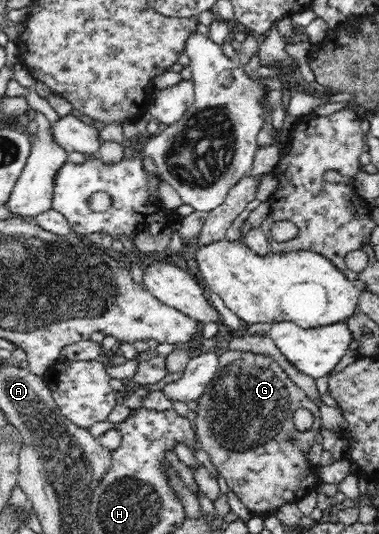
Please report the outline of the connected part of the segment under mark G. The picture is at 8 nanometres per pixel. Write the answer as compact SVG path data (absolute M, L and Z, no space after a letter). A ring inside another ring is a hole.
M228 349L220 352L219 364L217 376L197 400L194 423L197 440L209 454L217 472L226 479L228 488L253 515L262 518L274 516L279 506L297 503L320 484L318 468L312 467L305 457L322 427L318 405L269 356ZM298 408L306 408L313 414L313 425L309 430L300 432L294 427L292 417Z

